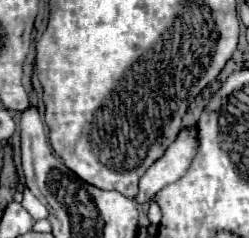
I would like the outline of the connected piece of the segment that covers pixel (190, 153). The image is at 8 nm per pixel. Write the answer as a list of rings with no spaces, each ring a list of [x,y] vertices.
[[[196,125],[184,127],[178,133],[178,137],[170,143],[166,153],[144,173],[144,177],[140,179],[140,191],[138,191],[136,199],[140,203],[146,203],[164,185],[178,181],[188,171],[198,145],[200,145],[198,127]]]

